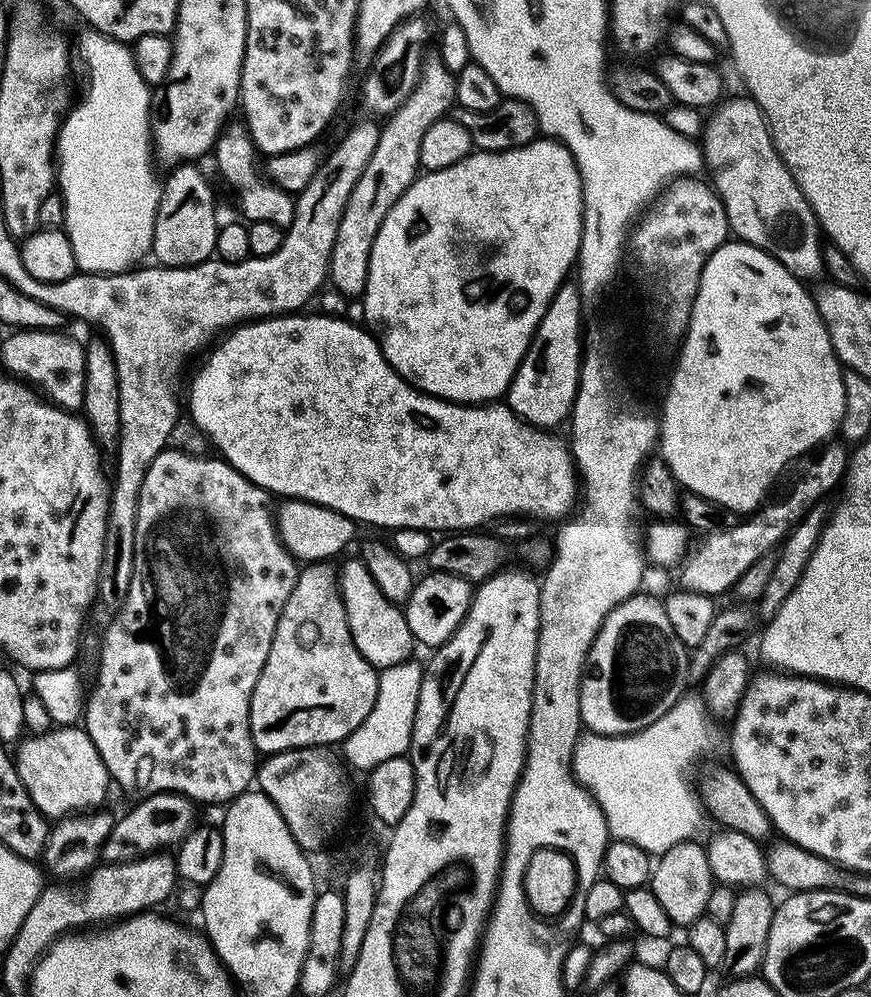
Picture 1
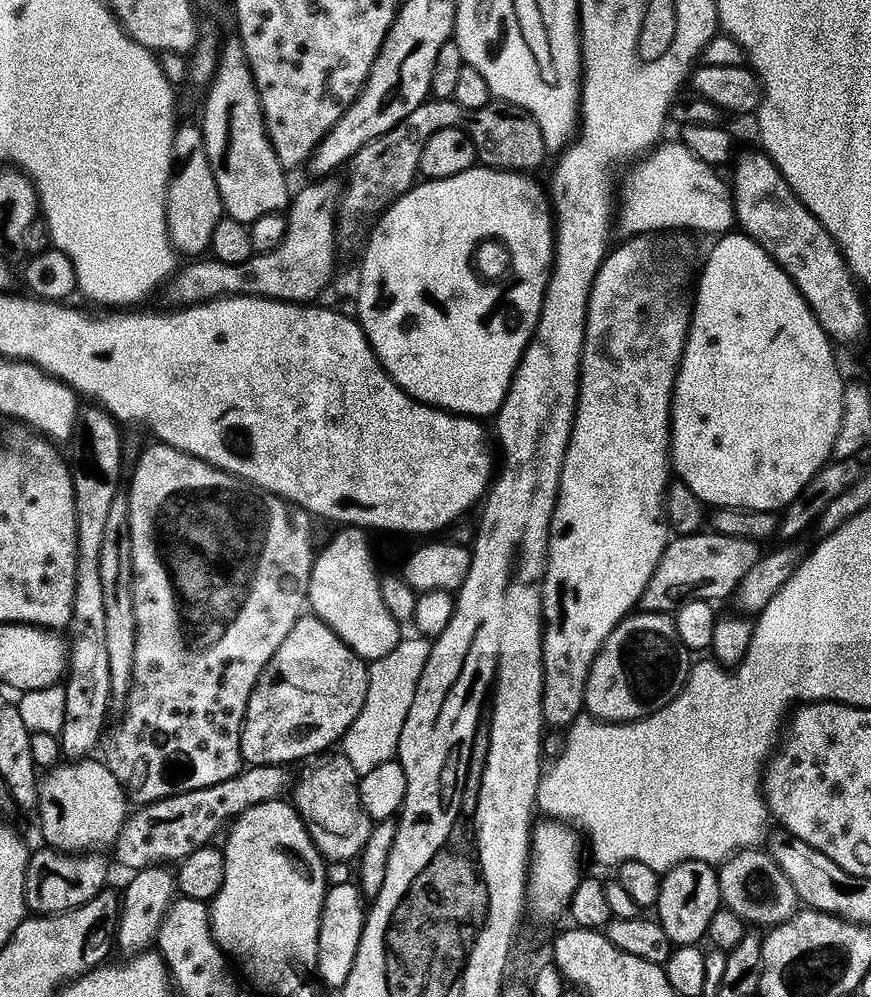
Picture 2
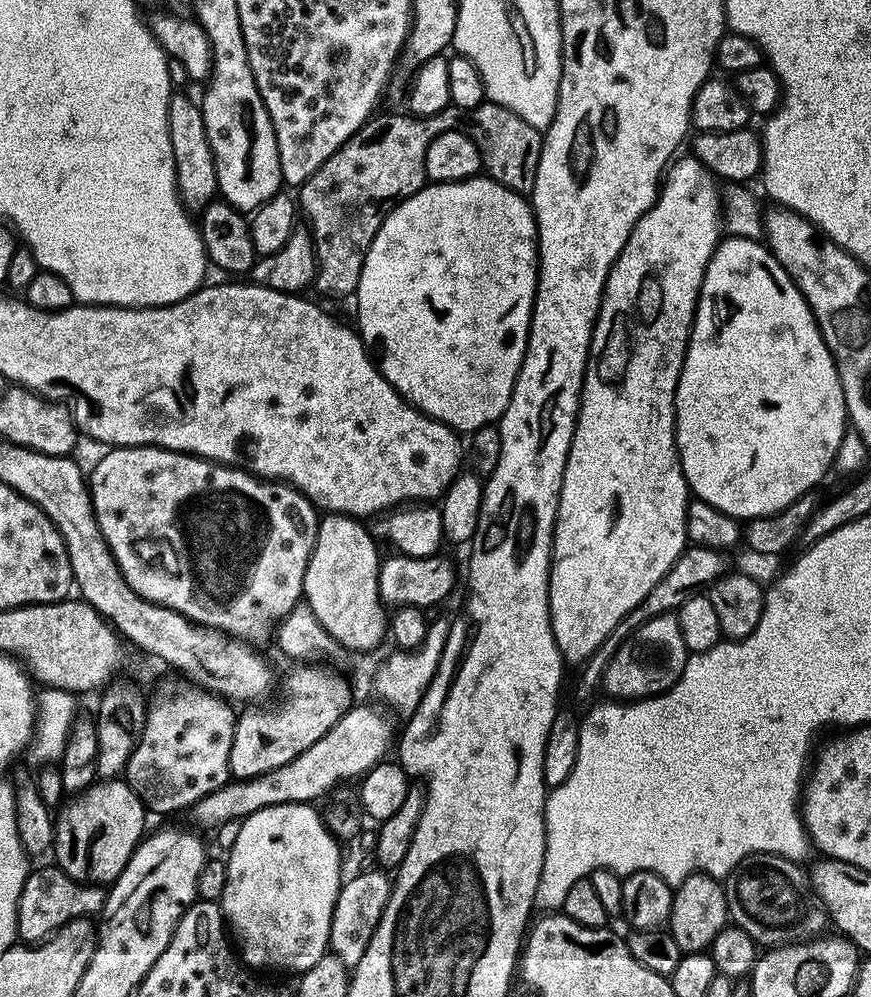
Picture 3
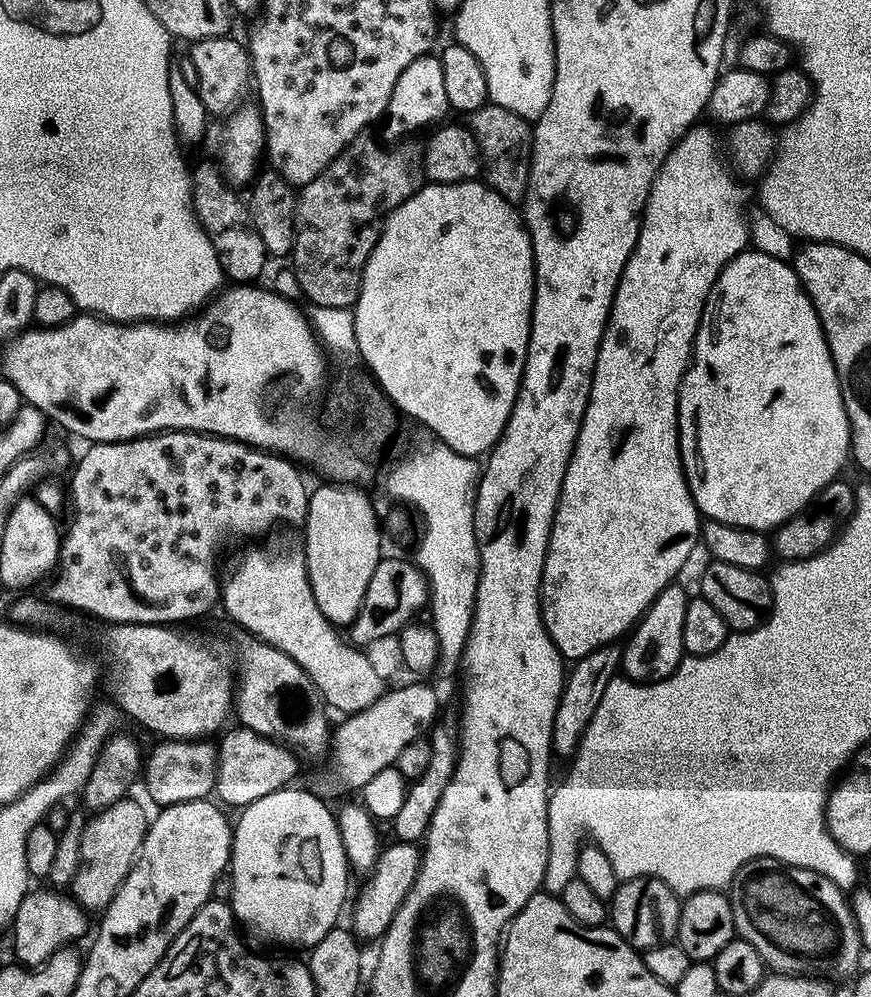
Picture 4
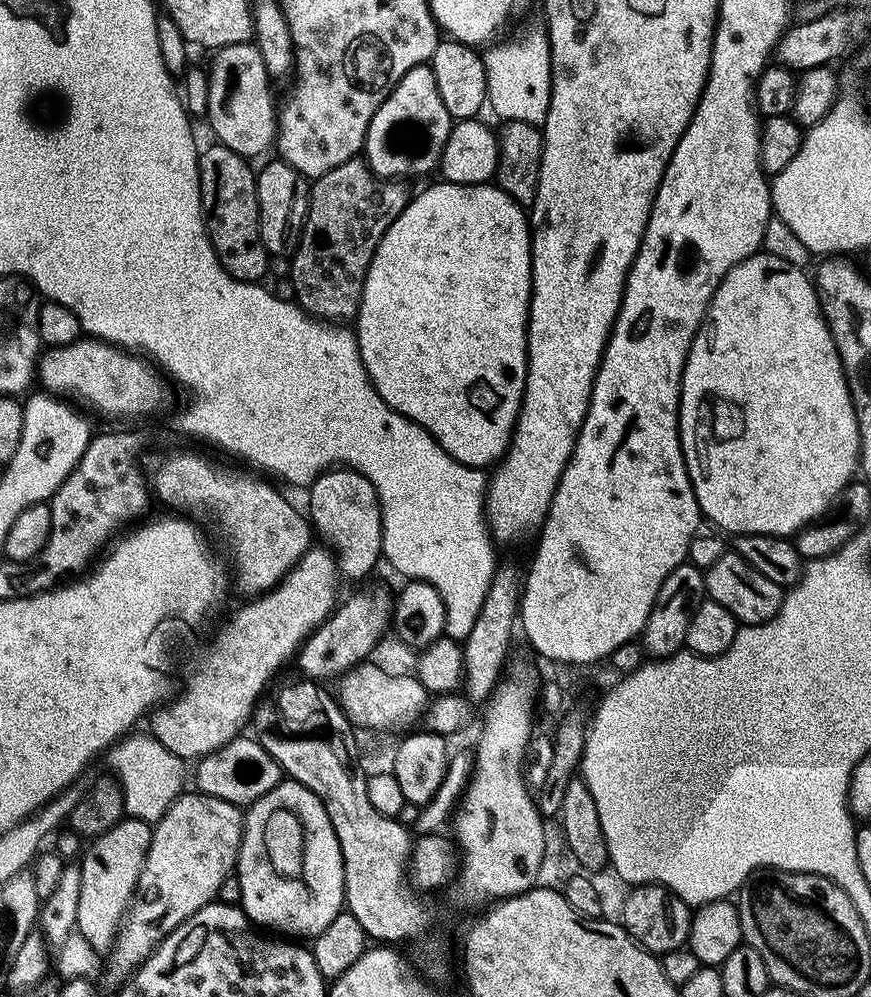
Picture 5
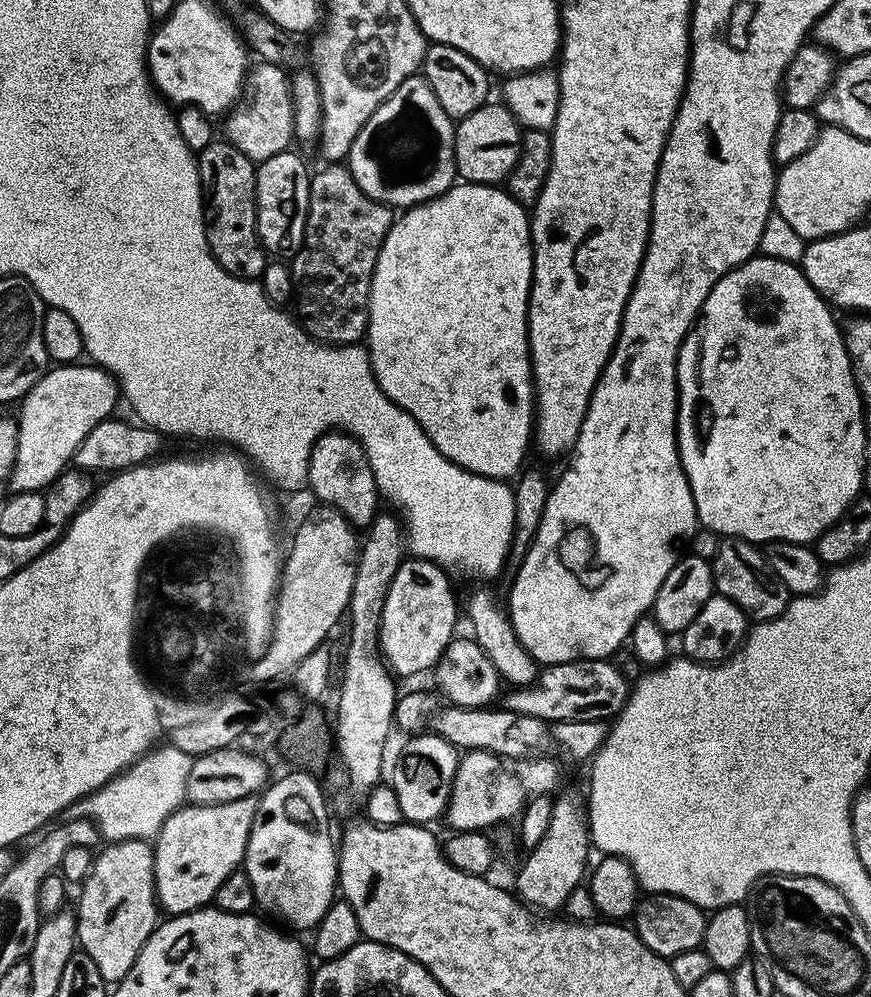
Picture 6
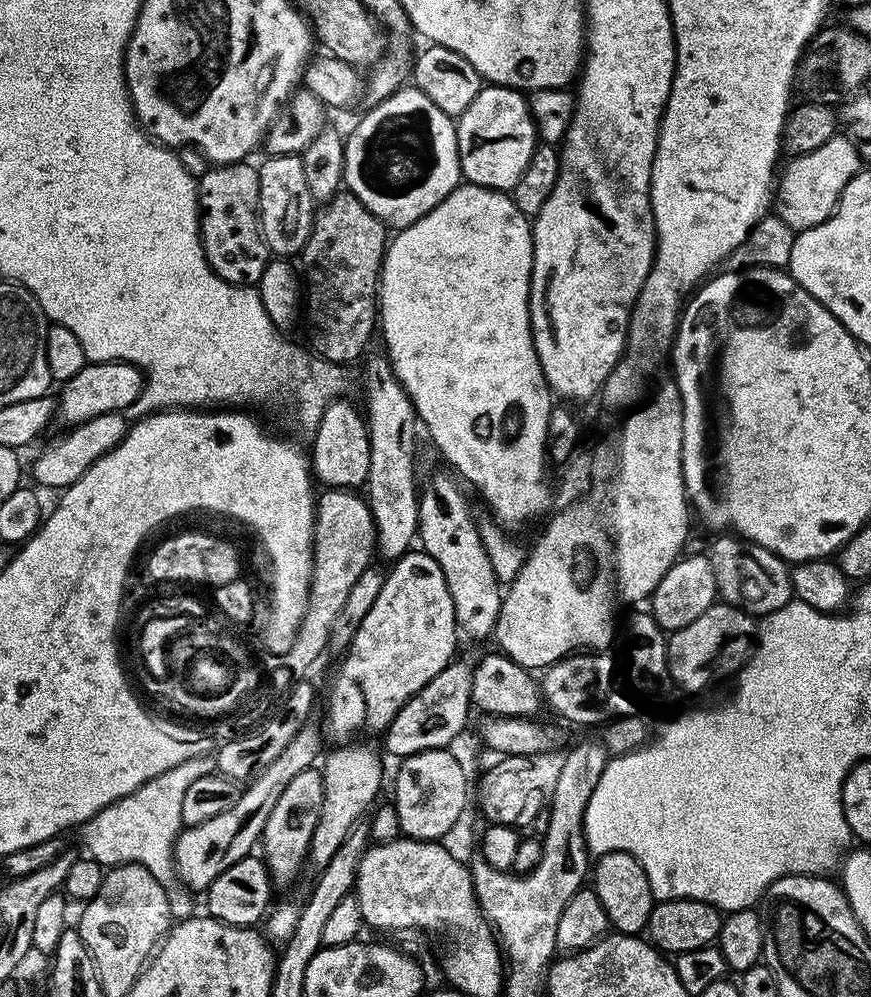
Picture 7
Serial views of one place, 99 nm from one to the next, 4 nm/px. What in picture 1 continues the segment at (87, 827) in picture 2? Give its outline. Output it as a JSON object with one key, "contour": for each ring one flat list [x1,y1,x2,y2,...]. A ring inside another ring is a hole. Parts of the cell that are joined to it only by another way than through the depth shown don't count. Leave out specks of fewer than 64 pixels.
{"contour":[[53,726,48,732,29,735,19,741,14,752,16,773,26,786,26,794,49,821,96,810,108,796,110,777,94,742,80,726]]}

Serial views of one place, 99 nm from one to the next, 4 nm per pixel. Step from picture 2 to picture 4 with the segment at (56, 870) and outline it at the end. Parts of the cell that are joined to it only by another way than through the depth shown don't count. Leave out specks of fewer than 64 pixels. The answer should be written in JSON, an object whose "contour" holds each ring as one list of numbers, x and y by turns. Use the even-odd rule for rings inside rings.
{"contour":[[40,886,37,890,29,891,22,898,16,916,10,925,12,931,12,948,21,965,38,968,59,948,75,945,88,932,89,913,76,903,71,895,60,890,53,890,48,886],[65,895,65,896,64,896]]}

